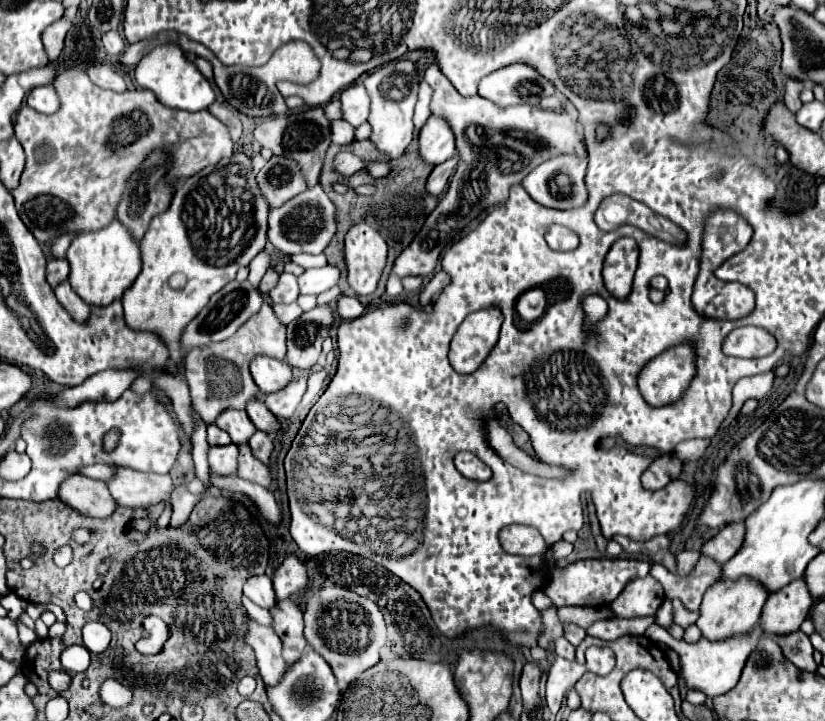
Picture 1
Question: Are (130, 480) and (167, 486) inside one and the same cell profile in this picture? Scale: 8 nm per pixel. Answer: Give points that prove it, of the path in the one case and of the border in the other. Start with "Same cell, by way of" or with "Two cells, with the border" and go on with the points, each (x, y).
Same cell, by way of (149, 486)

